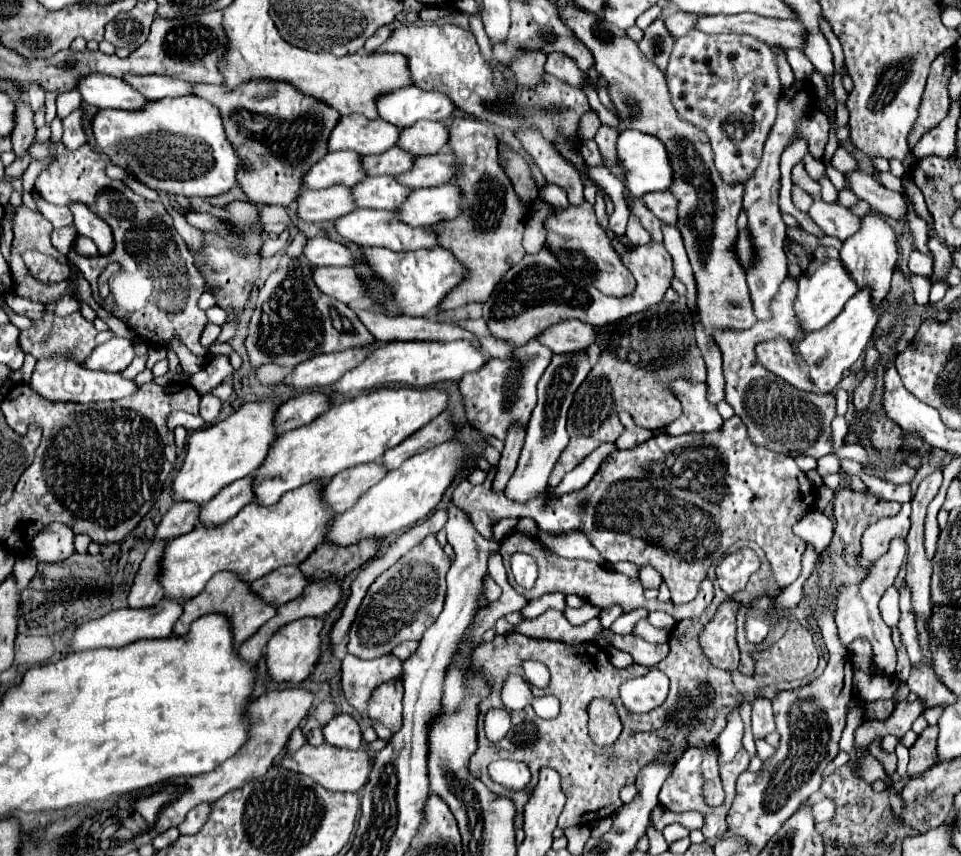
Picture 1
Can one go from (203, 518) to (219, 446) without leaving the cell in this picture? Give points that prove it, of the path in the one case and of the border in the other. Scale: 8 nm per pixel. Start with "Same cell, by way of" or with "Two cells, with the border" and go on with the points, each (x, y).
Two cells, with the border (201, 505), (207, 504), (218, 492), (222, 491), (222, 488), (228, 487), (232, 482), (240, 480), (240, 478), (252, 477)

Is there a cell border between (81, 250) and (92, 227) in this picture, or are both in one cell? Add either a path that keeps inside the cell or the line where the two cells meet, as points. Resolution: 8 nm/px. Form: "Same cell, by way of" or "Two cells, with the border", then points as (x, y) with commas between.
Two cells, with the border (76, 232), (80, 233), (81, 235), (87, 236), (89, 239), (91, 239), (91, 241), (94, 241), (95, 247), (97, 249), (97, 255)

